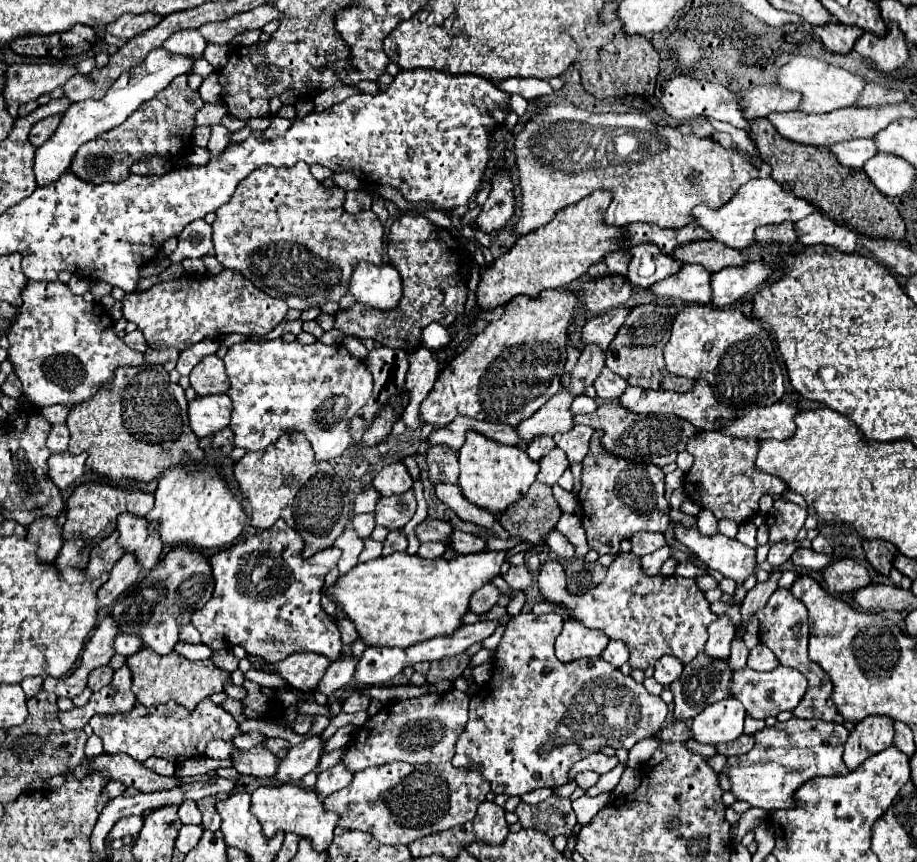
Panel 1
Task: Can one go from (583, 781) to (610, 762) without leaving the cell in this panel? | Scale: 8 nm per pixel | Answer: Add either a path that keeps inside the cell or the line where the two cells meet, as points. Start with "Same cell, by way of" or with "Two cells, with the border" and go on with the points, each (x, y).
Two cells, with the border (574, 780), (576, 779), (576, 775), (578, 775), (578, 773), (582, 773), (582, 771), (587, 770), (599, 773), (601, 775)

